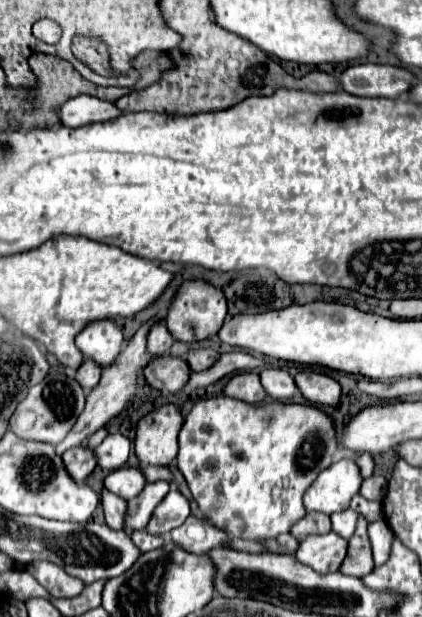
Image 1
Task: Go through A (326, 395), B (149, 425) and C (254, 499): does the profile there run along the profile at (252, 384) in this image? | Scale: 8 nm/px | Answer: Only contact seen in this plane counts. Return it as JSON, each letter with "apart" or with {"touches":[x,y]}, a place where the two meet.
{"A":"apart","B":"apart","C":{"touches":[243,400]}}

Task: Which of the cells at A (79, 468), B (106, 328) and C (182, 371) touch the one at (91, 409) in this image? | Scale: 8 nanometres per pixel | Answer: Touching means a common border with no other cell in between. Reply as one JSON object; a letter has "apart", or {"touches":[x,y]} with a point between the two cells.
{"A":{"touches":[72,446]},"B":{"touches":[117,357]},"C":{"touches":[147,364]}}

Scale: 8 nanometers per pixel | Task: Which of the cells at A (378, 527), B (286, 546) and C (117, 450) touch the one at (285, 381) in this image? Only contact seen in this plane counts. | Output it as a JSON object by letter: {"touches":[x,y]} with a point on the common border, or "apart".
{"A":"apart","B":"apart","C":"apart"}

